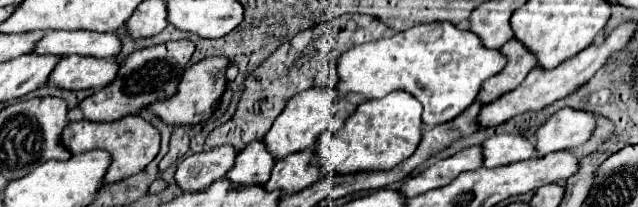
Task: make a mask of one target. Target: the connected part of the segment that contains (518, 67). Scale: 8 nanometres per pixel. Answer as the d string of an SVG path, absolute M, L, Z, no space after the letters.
M516 39L508 41L500 49L500 53L506 57L506 67L498 75L484 81L484 85L478 93L478 99L482 103L492 103L498 97L502 97L504 93L516 89L524 81L524 77L530 73L530 69L536 67L536 59Z

